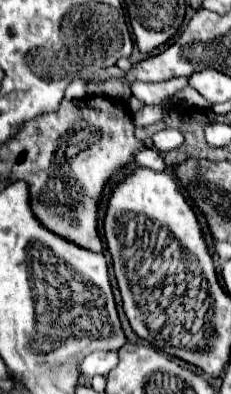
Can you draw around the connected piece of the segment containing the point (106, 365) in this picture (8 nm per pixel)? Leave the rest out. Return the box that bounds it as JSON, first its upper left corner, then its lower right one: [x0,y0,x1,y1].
[80,351,118,377]

